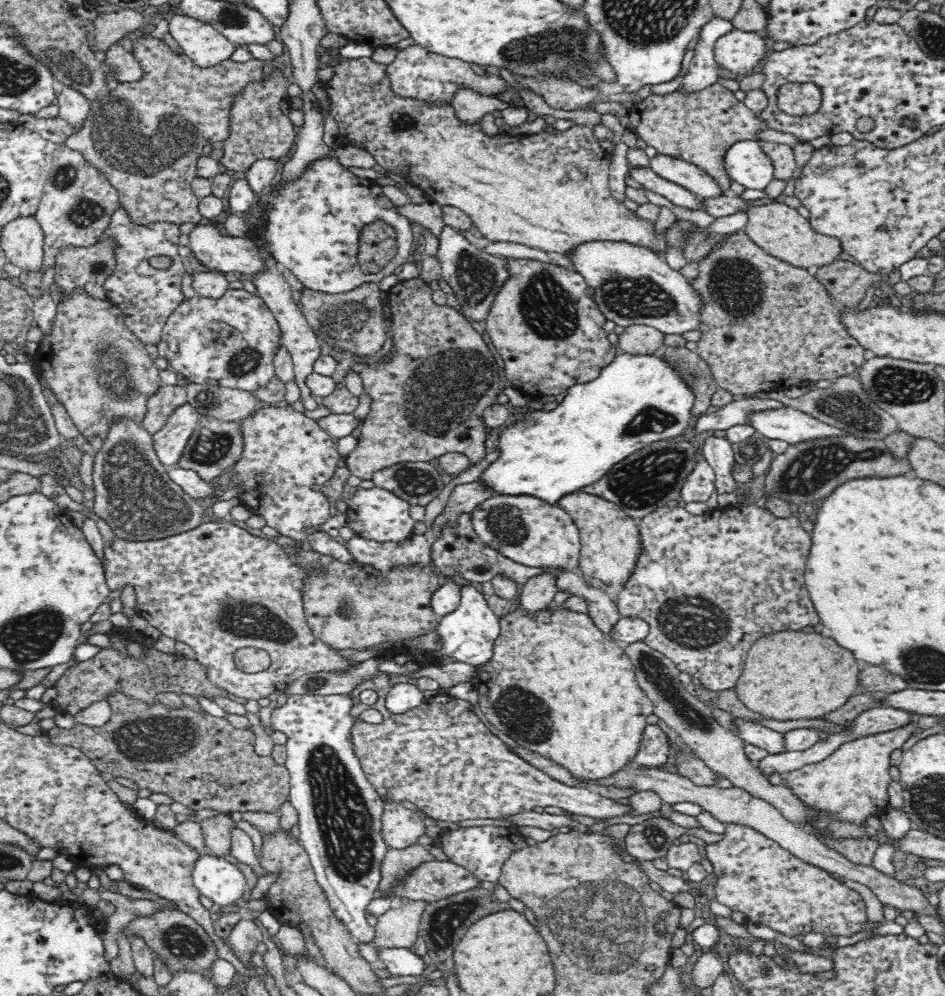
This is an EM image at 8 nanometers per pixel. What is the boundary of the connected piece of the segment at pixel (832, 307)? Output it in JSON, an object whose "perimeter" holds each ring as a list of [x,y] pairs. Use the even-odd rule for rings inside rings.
{"perimeter":[[[743,230],[724,236],[710,250],[710,254],[706,254],[704,257],[702,261],[698,262],[698,277],[687,279],[690,287],[694,289],[694,293],[700,297],[701,306],[700,322],[698,322],[698,328],[696,328],[696,330],[700,331],[701,336],[697,342],[698,347],[695,349],[695,353],[708,363],[712,379],[718,385],[718,388],[730,392],[734,399],[754,396],[758,392],[783,391],[786,388],[790,388],[790,386],[802,386],[818,380],[837,379],[854,372],[858,366],[862,366],[865,363],[865,348],[848,333],[845,323],[842,322],[842,305],[838,304],[829,294],[829,291],[825,289],[825,286],[815,276],[811,276],[806,269],[793,266],[788,262],[770,256],[764,249],[752,242],[750,238],[747,238]]]}

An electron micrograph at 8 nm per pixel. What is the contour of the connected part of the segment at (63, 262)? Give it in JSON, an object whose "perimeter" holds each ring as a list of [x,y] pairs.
{"perimeter":[[[111,244],[63,247],[55,256],[55,283],[60,292],[74,288],[85,290],[90,296],[107,300],[104,284],[114,273],[116,260]]]}

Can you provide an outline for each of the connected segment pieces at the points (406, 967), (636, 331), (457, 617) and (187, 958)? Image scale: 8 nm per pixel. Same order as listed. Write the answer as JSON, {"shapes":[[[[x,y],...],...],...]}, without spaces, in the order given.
{"shapes":[[[[378,948],[376,950],[379,962],[391,975],[396,976],[420,976],[423,974],[426,964],[422,957],[412,949],[404,948]]],[[[633,324],[618,335],[618,351],[628,354],[653,354],[663,348],[663,333],[650,326]]],[[[472,585],[460,586],[460,604],[454,612],[443,616],[439,620],[436,633],[442,641],[442,648],[432,652],[435,656],[446,654],[456,658],[458,662],[464,662],[478,667],[486,664],[492,658],[492,644],[500,634],[500,619],[487,605],[487,598]]],[[[165,909],[157,911],[149,917],[140,917],[127,924],[123,932],[128,937],[135,934],[146,941],[146,944],[154,952],[154,957],[164,961],[171,970],[193,970],[208,978],[212,978],[210,967],[216,960],[216,945],[206,933],[206,929],[200,926],[193,918],[179,909]]]]}

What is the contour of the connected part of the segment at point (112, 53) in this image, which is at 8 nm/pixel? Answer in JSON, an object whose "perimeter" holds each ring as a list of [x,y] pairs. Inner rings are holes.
{"perimeter":[[[120,41],[106,49],[104,60],[104,77],[106,82],[116,80],[120,83],[136,81],[142,76],[140,63],[132,56],[131,52],[122,47]]]}

